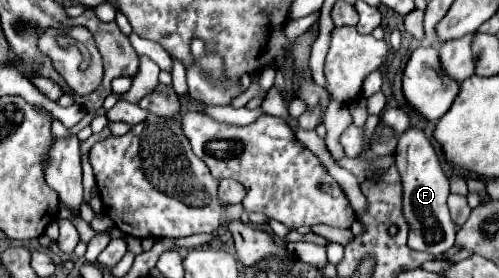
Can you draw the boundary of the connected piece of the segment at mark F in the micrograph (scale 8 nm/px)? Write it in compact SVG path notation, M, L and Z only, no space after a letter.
M418 128L406 130L404 136L398 138L394 160L396 160L396 168L402 176L402 186L404 186L404 216L410 224L408 246L412 250L428 252L432 256L448 252L454 246L454 236L456 236L456 228L446 206L450 186L430 140Z

